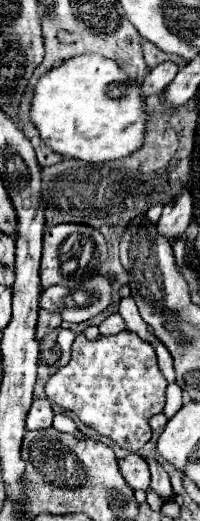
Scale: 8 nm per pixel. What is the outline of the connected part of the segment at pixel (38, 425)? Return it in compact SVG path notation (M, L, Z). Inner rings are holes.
M34 400L30 414L26 418L26 428L28 430L46 430L52 428L54 412L48 400Z

